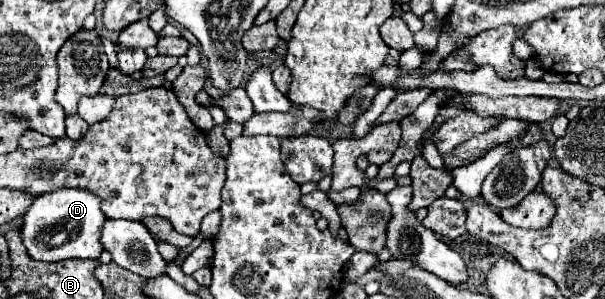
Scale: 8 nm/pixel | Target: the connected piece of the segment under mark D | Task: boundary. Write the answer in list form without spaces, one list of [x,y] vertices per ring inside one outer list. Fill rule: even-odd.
[[[71,188],[55,190],[51,194],[35,198],[33,204],[27,208],[21,226],[21,240],[31,260],[39,262],[61,262],[67,258],[97,260],[103,252],[103,246],[99,242],[99,226],[103,218],[105,214],[99,210],[99,198],[95,198],[95,194],[91,194],[89,190],[71,190]],[[61,230],[67,230],[69,238],[65,244],[53,246],[51,238]]]

